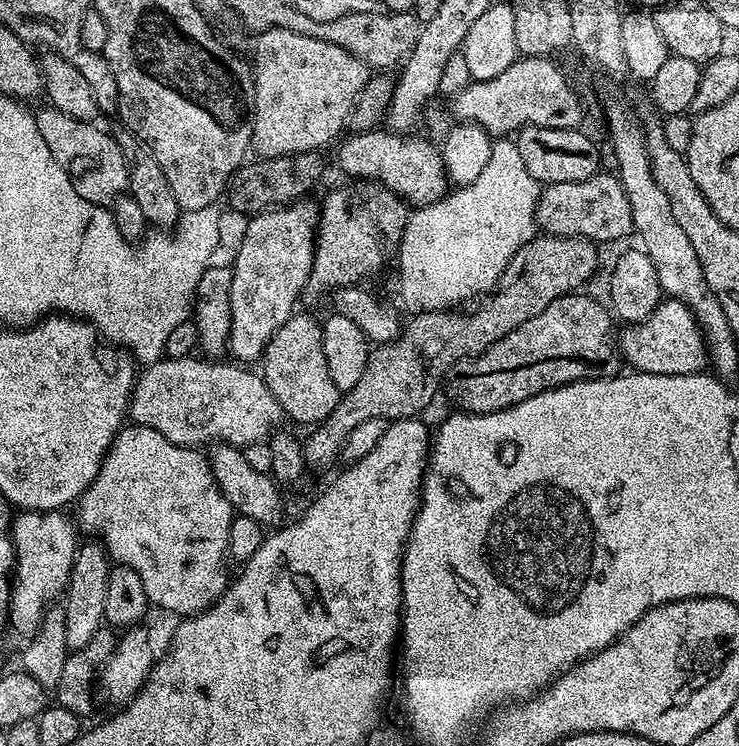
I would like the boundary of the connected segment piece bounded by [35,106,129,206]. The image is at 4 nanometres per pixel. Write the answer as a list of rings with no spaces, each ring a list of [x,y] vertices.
[[[44,106],[35,117],[38,134],[42,134],[50,154],[54,154],[54,162],[66,170],[74,190],[78,190],[82,198],[92,204],[108,206],[129,191],[128,159],[119,139],[116,141],[110,133],[95,128],[95,123],[70,118],[70,114],[62,114],[62,110],[51,106]]]

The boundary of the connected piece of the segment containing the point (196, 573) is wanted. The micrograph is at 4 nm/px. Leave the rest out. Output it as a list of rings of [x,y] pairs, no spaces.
[[[133,423],[131,426],[125,426],[120,429],[119,434],[114,438],[114,442],[110,445],[92,485],[80,495],[78,507],[75,509],[77,512],[74,512],[79,527],[83,531],[85,528],[89,532],[89,537],[103,538],[106,541],[107,553],[117,565],[130,566],[139,574],[142,578],[142,584],[146,586],[149,605],[156,607],[157,604],[158,607],[165,608],[168,612],[177,612],[177,617],[180,618],[205,612],[215,600],[220,599],[220,595],[227,590],[230,583],[230,575],[228,576],[227,570],[224,569],[224,560],[226,561],[228,553],[228,535],[234,519],[234,509],[230,501],[222,494],[222,490],[214,478],[209,459],[205,456],[205,453],[203,456],[200,452],[203,451],[192,446],[172,444],[162,434],[158,434],[158,430],[150,430],[141,424]]]

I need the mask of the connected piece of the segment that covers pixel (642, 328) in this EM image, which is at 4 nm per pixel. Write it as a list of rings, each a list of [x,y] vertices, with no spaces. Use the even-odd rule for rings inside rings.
[[[671,298],[661,299],[660,303],[646,319],[629,323],[618,332],[618,351],[623,363],[629,369],[650,374],[666,374],[667,376],[695,376],[709,367],[708,346],[704,343],[704,333],[700,321],[685,304]]]

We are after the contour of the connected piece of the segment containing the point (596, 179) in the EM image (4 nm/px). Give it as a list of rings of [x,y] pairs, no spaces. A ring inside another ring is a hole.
[[[597,174],[582,182],[549,184],[536,203],[537,225],[549,236],[581,236],[593,242],[633,235],[630,198],[615,175]]]

